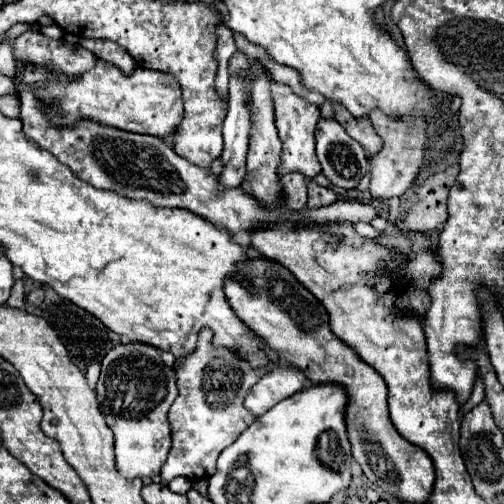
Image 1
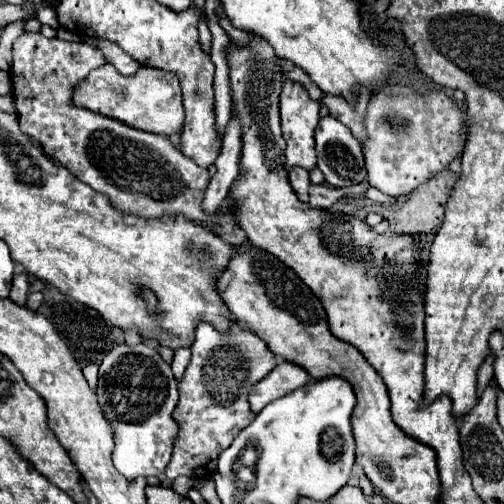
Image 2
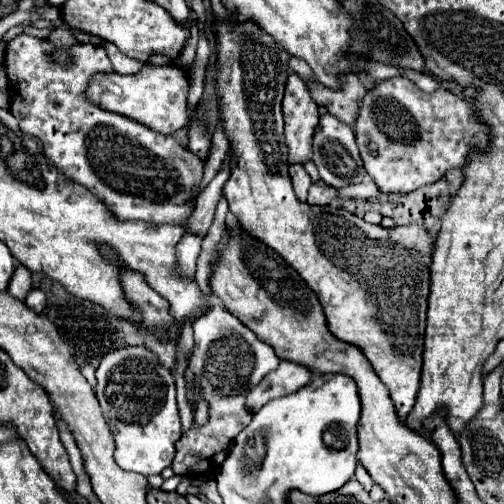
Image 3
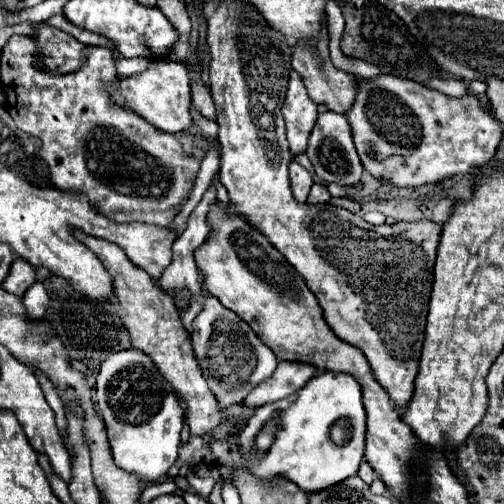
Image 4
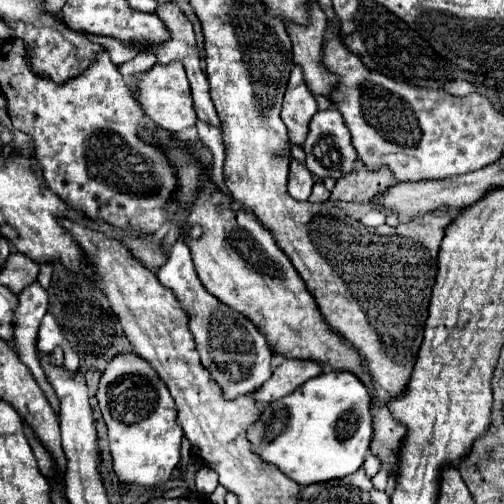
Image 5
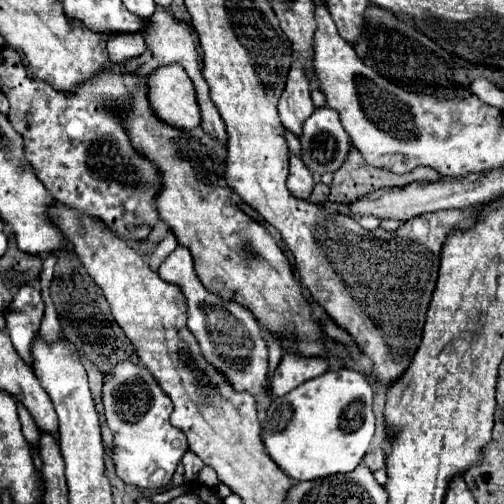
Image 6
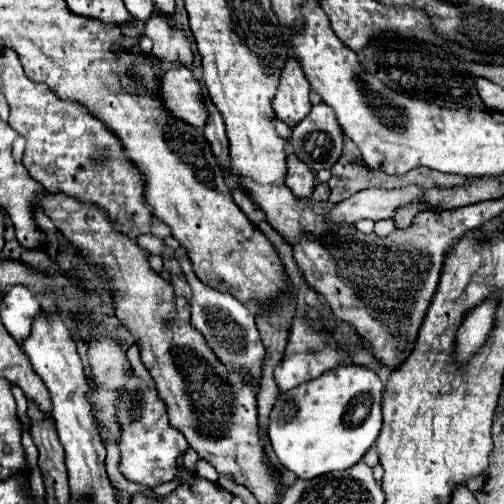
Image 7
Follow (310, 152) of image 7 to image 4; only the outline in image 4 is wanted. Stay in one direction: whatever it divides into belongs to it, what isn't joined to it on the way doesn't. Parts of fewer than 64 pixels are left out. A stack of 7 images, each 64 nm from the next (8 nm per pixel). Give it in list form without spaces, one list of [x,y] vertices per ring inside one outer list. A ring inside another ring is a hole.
[[[324,112],[318,116],[318,122],[312,130],[312,136],[310,136],[310,146],[306,150],[314,170],[316,170],[316,176],[330,184],[340,184],[340,186],[348,186],[348,184],[358,184],[362,174],[364,174],[364,168],[362,168],[362,162],[358,158],[358,152],[354,148],[354,142],[352,142],[352,132],[350,132],[350,124],[344,116],[336,116],[336,112]]]

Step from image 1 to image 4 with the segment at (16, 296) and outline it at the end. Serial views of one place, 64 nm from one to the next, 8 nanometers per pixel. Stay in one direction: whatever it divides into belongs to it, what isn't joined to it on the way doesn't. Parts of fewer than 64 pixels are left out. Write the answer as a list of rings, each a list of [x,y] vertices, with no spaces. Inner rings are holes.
[[[16,258],[12,262],[12,268],[10,268],[10,274],[8,278],[4,280],[2,288],[16,294],[18,298],[24,296],[24,292],[36,282],[36,270],[26,262],[26,260],[20,260]]]

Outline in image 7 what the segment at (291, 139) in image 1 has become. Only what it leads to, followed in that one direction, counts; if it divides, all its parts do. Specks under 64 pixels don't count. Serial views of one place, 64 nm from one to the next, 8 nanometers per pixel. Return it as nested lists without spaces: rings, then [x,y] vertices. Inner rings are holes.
[[[290,58],[280,76],[280,88],[272,102],[276,108],[276,116],[290,128],[294,128],[304,116],[308,116],[312,108],[308,92],[310,84],[302,72],[300,62],[296,58]]]

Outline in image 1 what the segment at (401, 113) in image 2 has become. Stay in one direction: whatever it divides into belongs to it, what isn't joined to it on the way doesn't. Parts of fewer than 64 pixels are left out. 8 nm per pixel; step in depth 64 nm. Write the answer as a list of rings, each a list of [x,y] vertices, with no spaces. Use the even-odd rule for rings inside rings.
[[[372,112],[372,124],[380,138],[384,140],[384,148],[370,160],[372,164],[372,178],[370,178],[370,196],[374,200],[386,200],[394,196],[402,196],[412,182],[416,180],[418,172],[424,168],[424,154],[428,144],[428,130],[424,120],[390,120],[382,112]]]

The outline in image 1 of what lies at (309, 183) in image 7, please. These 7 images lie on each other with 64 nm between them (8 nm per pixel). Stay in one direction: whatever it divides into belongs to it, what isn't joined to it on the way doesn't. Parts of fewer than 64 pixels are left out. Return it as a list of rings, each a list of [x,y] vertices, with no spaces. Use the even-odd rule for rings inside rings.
[[[298,172],[282,176],[280,186],[282,186],[288,210],[306,208],[306,180],[304,180],[304,176],[300,176]]]

